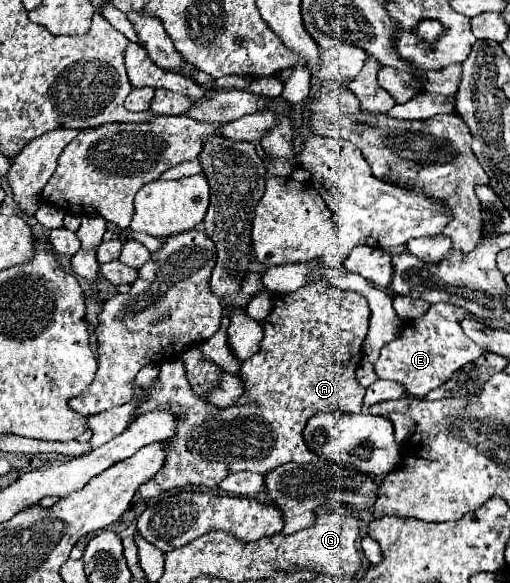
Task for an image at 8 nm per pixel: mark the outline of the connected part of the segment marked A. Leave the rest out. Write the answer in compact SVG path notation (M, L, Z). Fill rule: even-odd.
M316 281L294 293L276 295L272 313L264 321L260 321L264 327L260 351L248 361L244 361L240 369L240 379L244 379L246 383L246 395L242 395L242 403L236 403L228 409L214 409L214 405L208 405L194 395L180 359L164 361L160 365L160 375L154 383L154 389L148 391L144 403L138 409L138 415L152 409L170 409L178 415L178 433L170 441L170 451L164 467L158 471L158 475L154 475L138 489L140 495L158 497L162 491L170 491L182 485L214 487L226 475L236 471L252 471L266 475L268 471L284 463L322 461L320 455L308 449L302 431L306 427L306 421L318 411L362 411L366 389L358 383L356 369L362 359L362 343L366 339L368 319L370 309L362 295L332 287L328 281Z

